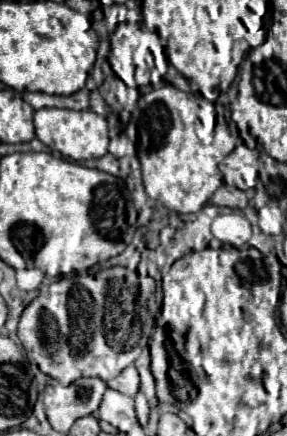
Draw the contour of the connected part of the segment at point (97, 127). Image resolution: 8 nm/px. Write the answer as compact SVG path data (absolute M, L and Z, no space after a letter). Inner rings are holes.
M40 109L34 113L36 137L72 161L88 161L108 153L108 123L94 111L70 111L70 109Z

